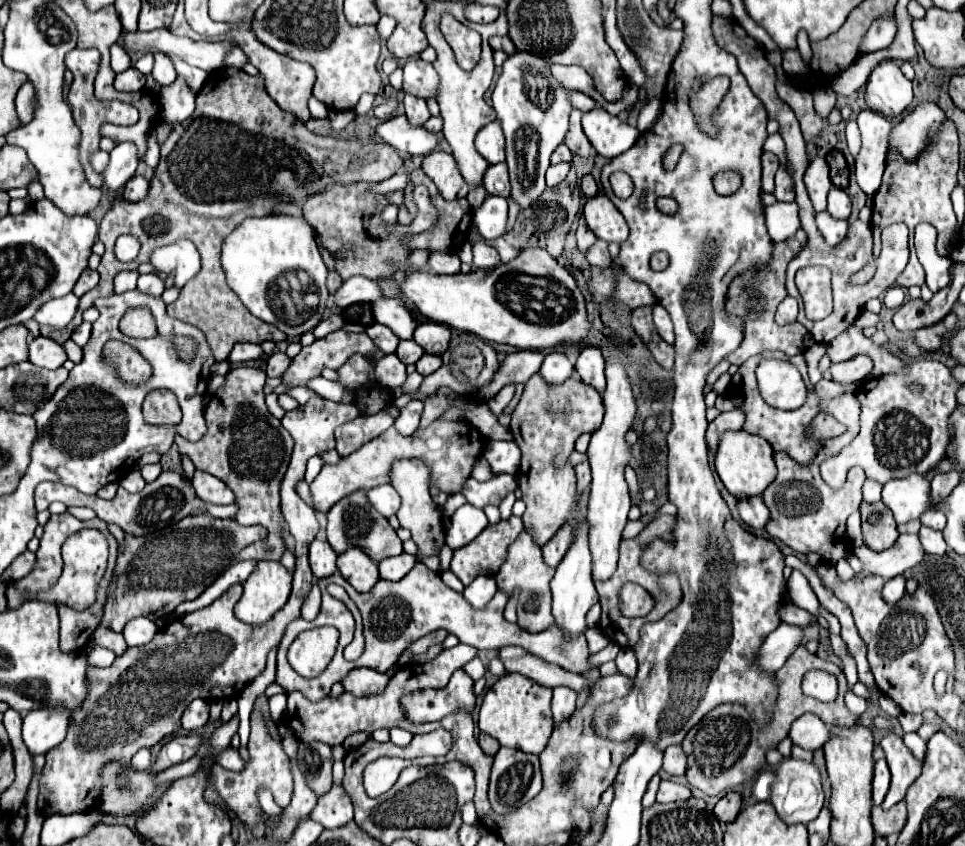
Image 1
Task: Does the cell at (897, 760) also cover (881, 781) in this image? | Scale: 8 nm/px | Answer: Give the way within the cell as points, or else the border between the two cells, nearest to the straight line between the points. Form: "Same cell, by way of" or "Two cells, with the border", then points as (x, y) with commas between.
Two cells, with the border (881, 806), (882, 802), (885, 800), (886, 794), (888, 793), (891, 784), (891, 772), (887, 760), (885, 759)

